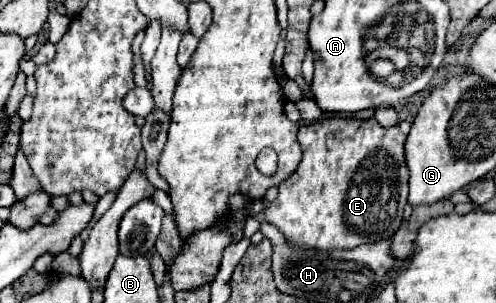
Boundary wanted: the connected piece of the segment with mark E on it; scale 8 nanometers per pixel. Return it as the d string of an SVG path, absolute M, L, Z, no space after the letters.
M321 119L299 127L299 143L303 159L297 173L281 183L279 197L263 211L265 221L281 229L289 243L315 249L353 249L363 243L389 239L399 229L407 205L409 181L409 167L403 149L405 135L399 127L385 129L375 119Z

